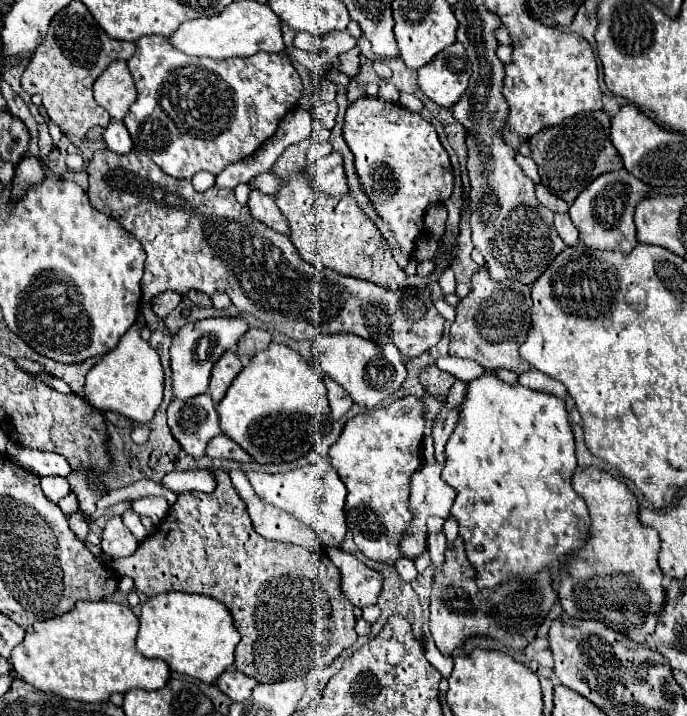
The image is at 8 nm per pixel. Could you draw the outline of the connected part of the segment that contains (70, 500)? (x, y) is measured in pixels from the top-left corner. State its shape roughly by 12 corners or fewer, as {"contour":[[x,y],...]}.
{"contour":[[67,493],[57,505],[65,515],[79,509],[75,493]]}

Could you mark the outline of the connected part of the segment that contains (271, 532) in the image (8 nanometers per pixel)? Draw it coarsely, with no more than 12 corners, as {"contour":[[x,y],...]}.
{"contour":[[229,471],[259,535],[322,550],[299,519],[259,499],[243,471]]}

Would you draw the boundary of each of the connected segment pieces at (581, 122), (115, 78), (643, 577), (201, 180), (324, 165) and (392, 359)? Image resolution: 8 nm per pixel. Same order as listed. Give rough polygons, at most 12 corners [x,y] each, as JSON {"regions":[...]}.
{"regions":[[[593,111],[529,139],[541,183],[571,205],[621,169],[611,117]],[[125,61],[93,85],[95,101],[121,121],[137,99]],[[623,481],[571,483],[591,517],[561,607],[641,643],[665,601],[659,535]],[[209,171],[197,173],[191,183],[195,191],[207,191],[215,185]],[[331,151],[307,167],[327,195],[349,193],[343,155]],[[317,335],[325,375],[373,409],[407,375],[393,343]]]}

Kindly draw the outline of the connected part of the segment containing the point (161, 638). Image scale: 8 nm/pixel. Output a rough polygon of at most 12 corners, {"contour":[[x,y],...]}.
{"contour":[[207,595],[141,605],[137,649],[211,685],[241,635]]}

